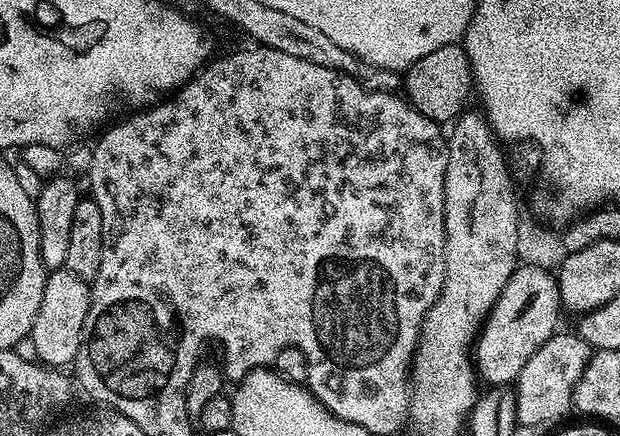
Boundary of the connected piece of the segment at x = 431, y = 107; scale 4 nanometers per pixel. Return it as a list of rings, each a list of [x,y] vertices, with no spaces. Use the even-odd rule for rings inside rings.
[[[462,44],[437,47],[437,51],[425,55],[425,59],[417,59],[417,63],[405,70],[405,89],[406,85],[406,100],[421,115],[440,123],[454,122],[468,108],[467,100],[473,97],[471,64]]]

